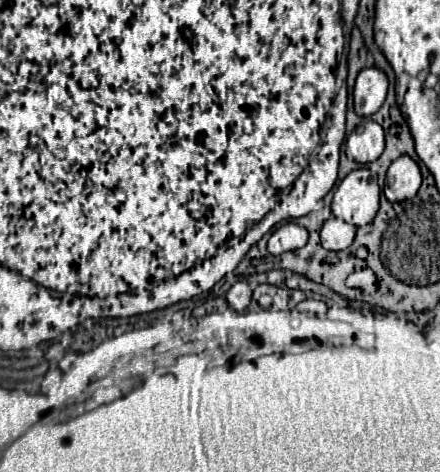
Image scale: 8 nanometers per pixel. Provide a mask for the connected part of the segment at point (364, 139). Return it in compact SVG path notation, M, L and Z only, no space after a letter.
M365 119L355 127L355 131L347 137L345 153L357 163L371 163L375 161L385 149L385 137L383 137L383 127L373 121Z

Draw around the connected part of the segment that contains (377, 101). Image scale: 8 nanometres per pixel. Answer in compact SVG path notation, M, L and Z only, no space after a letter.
M375 65L361 69L361 73L357 75L355 91L353 91L355 111L363 117L377 113L385 101L387 87L389 87L389 79L385 71L381 71Z

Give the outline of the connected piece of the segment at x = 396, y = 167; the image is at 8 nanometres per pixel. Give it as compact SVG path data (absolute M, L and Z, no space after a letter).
M401 155L395 159L387 171L383 193L391 203L405 201L415 197L417 189L421 187L421 169L419 165L409 157Z

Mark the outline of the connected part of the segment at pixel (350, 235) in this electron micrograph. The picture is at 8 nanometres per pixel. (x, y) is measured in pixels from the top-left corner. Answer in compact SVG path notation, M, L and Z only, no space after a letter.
M329 217L321 229L321 245L329 251L343 251L355 241L357 227L341 219Z

